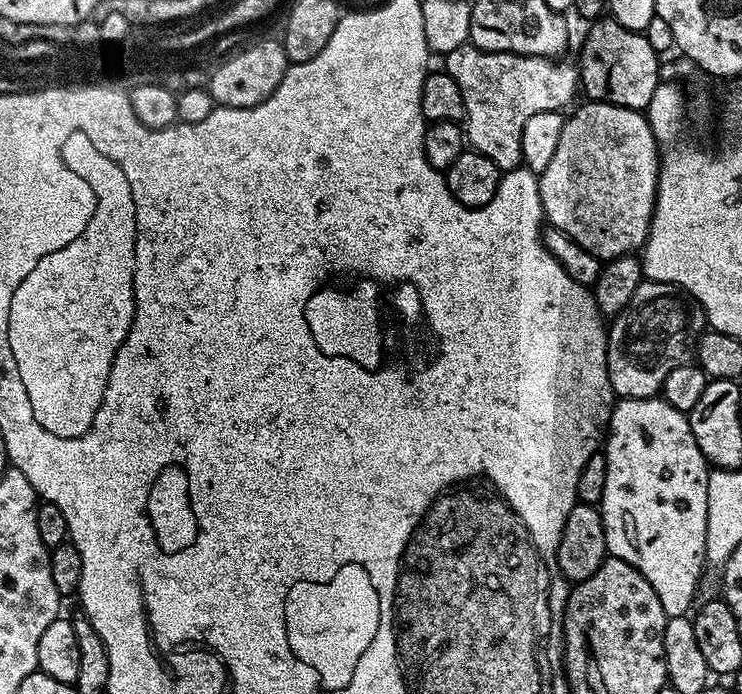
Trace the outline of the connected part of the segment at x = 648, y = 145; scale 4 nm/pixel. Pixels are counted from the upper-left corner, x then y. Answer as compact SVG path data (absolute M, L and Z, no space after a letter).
M584 102L573 116L565 119L558 150L554 150L554 158L550 158L546 170L538 174L540 208L548 219L547 223L574 238L582 250L590 250L590 254L602 262L639 253L639 248L648 240L648 231L656 216L661 155L661 145L656 143L643 111L617 104Z

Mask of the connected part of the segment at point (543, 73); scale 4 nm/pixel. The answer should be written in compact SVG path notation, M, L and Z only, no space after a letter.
M470 42L450 50L442 68L462 90L462 127L471 151L480 152L500 167L501 173L519 168L522 158L522 130L534 114L559 112L575 98L580 88L577 65L568 58L557 62L547 56L519 56L513 52L484 52Z

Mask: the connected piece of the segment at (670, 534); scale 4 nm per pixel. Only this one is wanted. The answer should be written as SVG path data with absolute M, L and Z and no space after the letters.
M647 396L641 400L617 399L612 405L612 417L608 419L606 429L606 439L602 445L602 455L606 458L606 490L602 490L602 498L599 502L600 517L602 526L606 534L606 546L608 547L608 556L618 558L622 562L630 562L634 570L638 570L654 586L654 594L662 602L662 610L667 616L683 616L693 607L696 599L696 593L700 587L700 581L706 572L706 482L710 465L707 458L698 450L698 442L694 442L694 430L690 430L690 422L687 415L674 406L670 406L663 398L656 396Z

